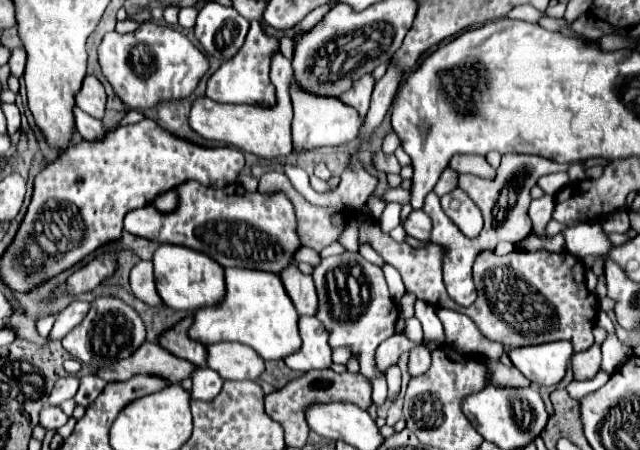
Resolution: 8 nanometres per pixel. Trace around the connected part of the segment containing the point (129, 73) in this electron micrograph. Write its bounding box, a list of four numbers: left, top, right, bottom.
[99,21,209,109]

